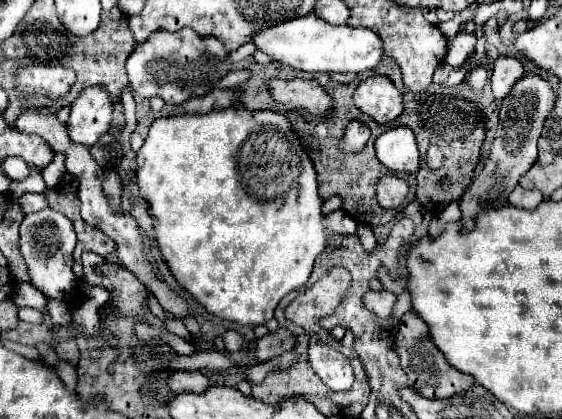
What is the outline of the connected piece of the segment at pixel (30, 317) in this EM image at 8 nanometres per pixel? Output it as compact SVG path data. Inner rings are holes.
M20 307L18 317L26 323L44 323L44 315L38 309L30 309L30 307Z

